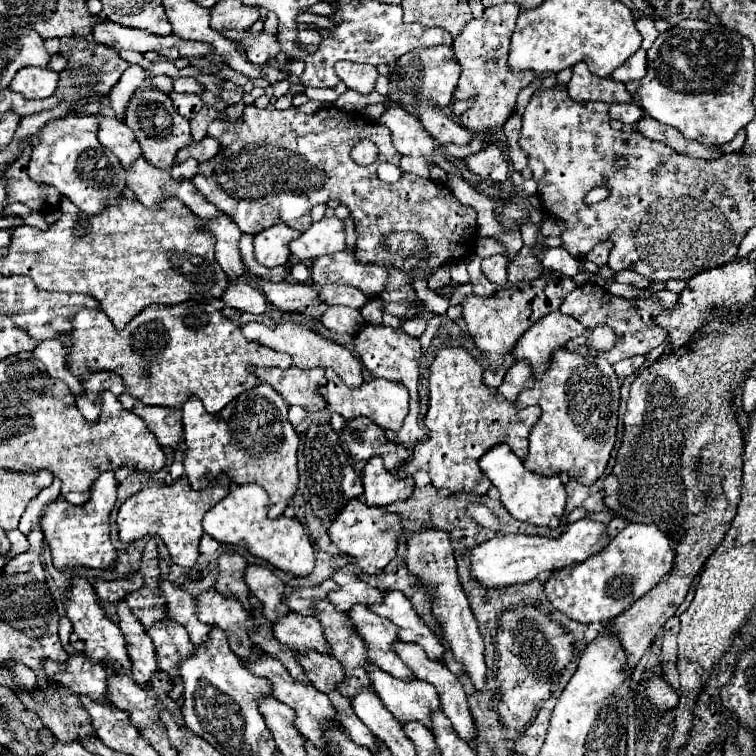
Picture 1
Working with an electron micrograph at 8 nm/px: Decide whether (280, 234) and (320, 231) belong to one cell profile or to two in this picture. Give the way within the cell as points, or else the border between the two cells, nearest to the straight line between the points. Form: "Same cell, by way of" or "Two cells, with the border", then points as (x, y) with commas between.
Two cells, with the border (293, 259), (291, 257), (291, 252), (289, 249), (290, 244), (294, 240), (297, 240), (303, 233)

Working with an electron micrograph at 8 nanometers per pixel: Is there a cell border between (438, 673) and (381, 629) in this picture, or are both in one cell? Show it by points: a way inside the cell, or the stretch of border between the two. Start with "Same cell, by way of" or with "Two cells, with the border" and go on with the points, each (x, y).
Two cells, with the border (399, 641), (393, 647), (393, 649), (395, 649), (395, 653), (409, 666), (409, 669), (412, 669), (413, 675), (416, 675), (417, 679)

